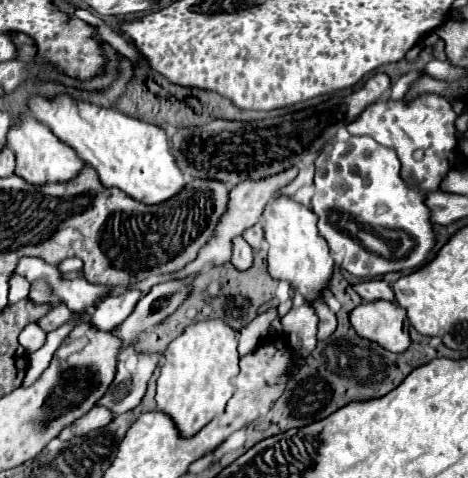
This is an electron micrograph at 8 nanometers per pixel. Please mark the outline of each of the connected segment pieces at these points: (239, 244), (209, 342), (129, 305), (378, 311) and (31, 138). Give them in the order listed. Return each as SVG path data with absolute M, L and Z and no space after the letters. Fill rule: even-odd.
M237 236L237 240L233 240L231 262L239 270L247 270L253 264L253 248L249 248L249 244L245 244L243 236Z
M203 320L187 326L165 350L161 360L161 374L157 378L157 408L167 412L179 432L193 436L215 414L223 412L235 392L235 378L239 374L237 336L225 320Z
M127 288L119 296L107 296L91 314L91 324L101 330L115 330L133 312L141 296L143 294L133 288Z
M389 300L361 302L349 314L359 336L381 344L391 352L403 352L409 346L409 328L405 310Z
M21 114L17 118L13 128L9 128L7 144L17 156L15 174L29 180L29 184L65 182L65 180L71 180L73 176L77 176L77 172L85 166L85 162L77 158L73 148L63 144L59 138L55 138L53 132L45 124L35 120L31 114Z

